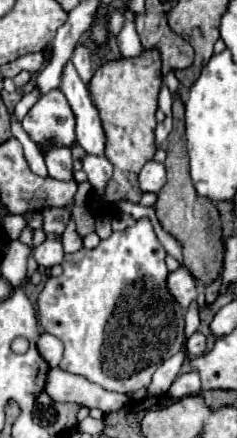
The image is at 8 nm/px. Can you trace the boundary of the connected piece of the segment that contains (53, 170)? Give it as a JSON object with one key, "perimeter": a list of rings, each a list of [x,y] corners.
{"perimeter":[[[48,141],[44,147],[52,147],[44,153],[44,161],[48,167],[48,175],[54,179],[62,179],[62,181],[70,181],[72,177],[72,155],[70,155],[70,147],[58,147],[54,145],[54,141]]]}

